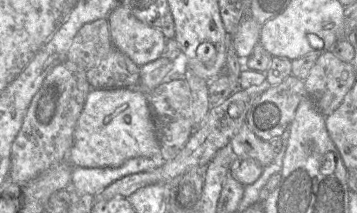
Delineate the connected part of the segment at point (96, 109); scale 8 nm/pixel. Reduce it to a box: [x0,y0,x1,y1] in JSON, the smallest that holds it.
[67,88,160,167]

